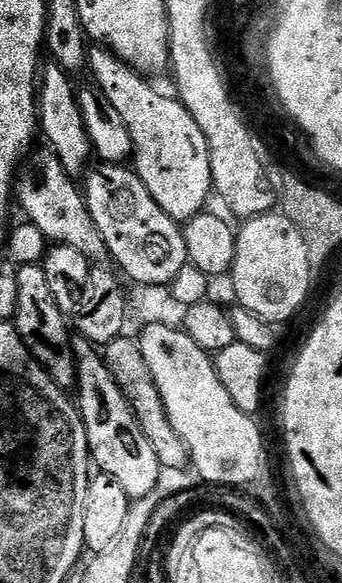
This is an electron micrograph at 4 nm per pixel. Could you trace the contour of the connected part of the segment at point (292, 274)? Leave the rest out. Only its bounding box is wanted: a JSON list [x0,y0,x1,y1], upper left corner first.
[230,214,314,322]

